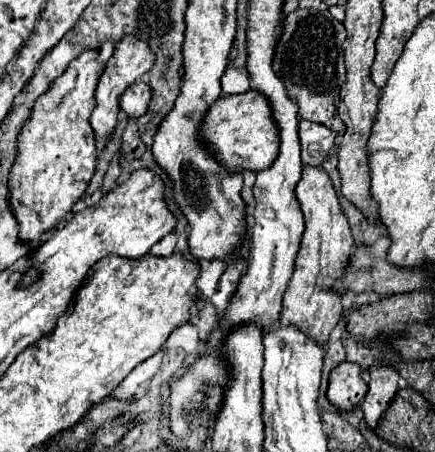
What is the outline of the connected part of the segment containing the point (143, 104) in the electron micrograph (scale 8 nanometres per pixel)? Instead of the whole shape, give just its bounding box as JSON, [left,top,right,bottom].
[119,80,151,116]

